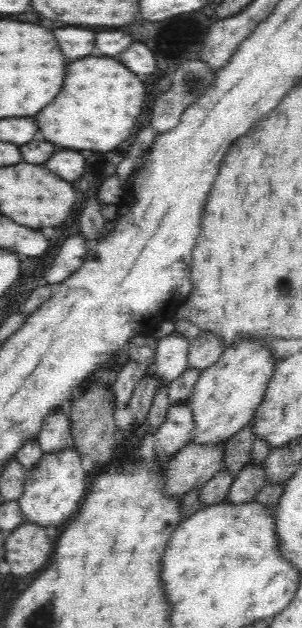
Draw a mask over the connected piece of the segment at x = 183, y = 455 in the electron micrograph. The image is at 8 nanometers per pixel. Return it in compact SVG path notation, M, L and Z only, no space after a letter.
M219 441L217 444L190 442L184 445L167 462L167 495L185 495L224 470L225 444Z

